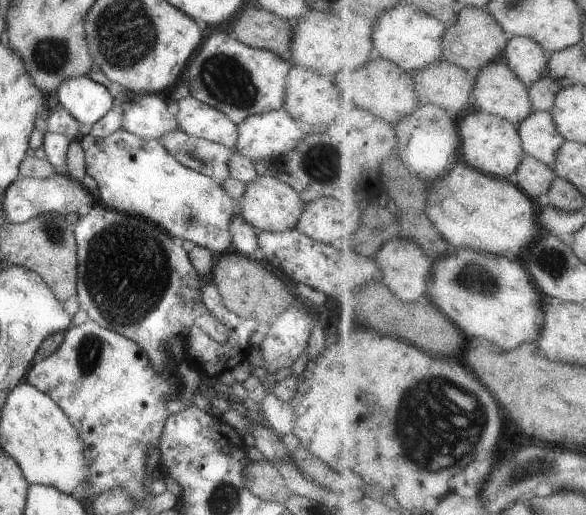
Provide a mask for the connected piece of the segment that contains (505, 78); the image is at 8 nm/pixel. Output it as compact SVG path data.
M503 57L490 63L490 65L486 65L482 71L476 73L476 76L474 97L476 98L476 105L481 110L508 118L519 126L529 115L534 113L534 102L530 97L530 85L518 77L517 72L513 70L513 67L510 67L508 61Z

